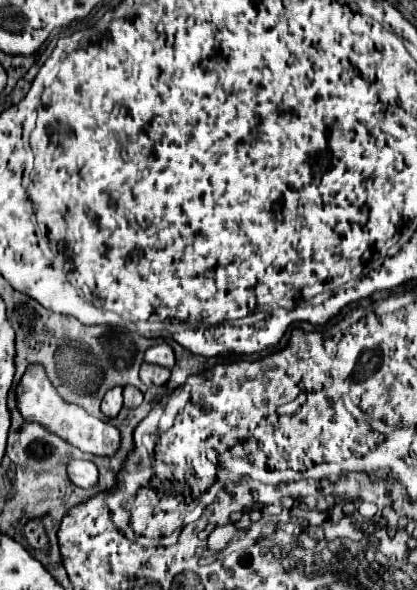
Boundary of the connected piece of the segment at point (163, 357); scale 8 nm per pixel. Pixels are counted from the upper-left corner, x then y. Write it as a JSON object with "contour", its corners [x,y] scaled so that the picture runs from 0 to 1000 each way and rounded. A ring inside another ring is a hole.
{"contour":[[[381,581],[362,592],[348,595],[348,615],[367,615],[367,619],[386,619],[386,622],[400,622],[400,625],[415,625],[420,619],[420,602],[415,602],[415,592],[400,585],[400,581]]]}

